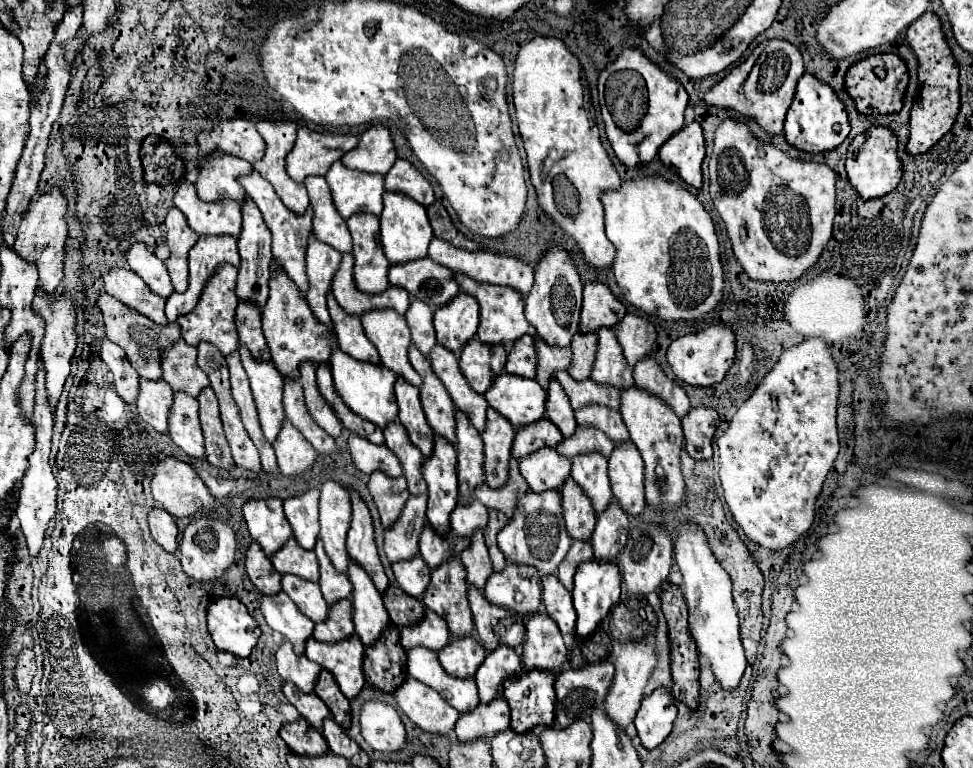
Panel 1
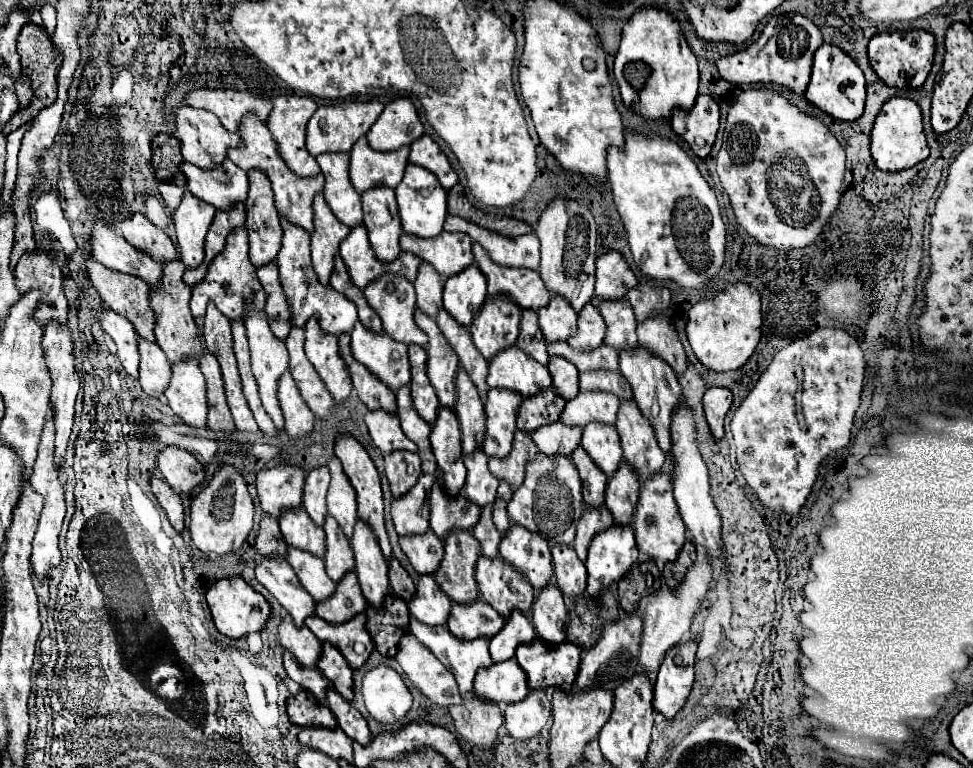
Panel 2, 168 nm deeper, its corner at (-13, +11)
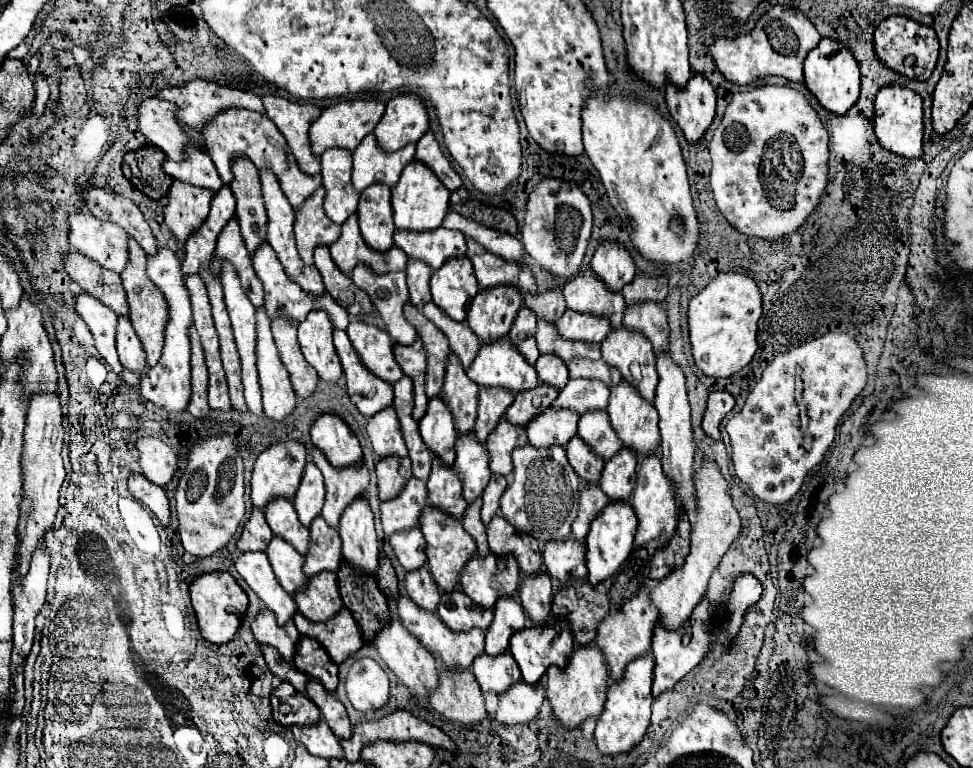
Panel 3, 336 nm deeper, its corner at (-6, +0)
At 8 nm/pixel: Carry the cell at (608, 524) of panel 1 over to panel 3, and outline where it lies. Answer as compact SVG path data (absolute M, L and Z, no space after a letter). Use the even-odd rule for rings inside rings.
M622 448L606 462L600 478L600 488L610 500L630 498L636 482L636 462L638 458L634 458L634 450L626 448Z

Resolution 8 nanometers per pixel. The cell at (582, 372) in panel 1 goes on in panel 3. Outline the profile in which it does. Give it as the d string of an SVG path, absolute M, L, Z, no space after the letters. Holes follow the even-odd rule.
M566 310L562 318L558 318L556 328L568 340L602 342L612 326L606 322L606 318L594 318L594 314L578 314L574 310Z

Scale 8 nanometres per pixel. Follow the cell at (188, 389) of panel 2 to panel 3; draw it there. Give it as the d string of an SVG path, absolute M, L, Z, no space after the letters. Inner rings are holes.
M158 246L158 252L148 256L146 262L146 274L148 278L162 290L170 318L166 322L166 334L164 334L164 348L158 364L150 368L142 382L140 382L140 392L144 398L154 402L156 406L162 406L168 412L182 412L186 410L190 402L190 340L188 340L188 326L192 324L192 308L190 308L190 298L188 290L182 282L180 274L180 260L174 256L172 250Z

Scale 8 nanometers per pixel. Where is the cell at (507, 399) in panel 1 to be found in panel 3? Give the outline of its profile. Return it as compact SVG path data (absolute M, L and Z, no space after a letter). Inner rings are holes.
M508 336L498 342L482 344L466 374L478 386L502 386L512 392L530 390L538 384L534 366L522 358Z

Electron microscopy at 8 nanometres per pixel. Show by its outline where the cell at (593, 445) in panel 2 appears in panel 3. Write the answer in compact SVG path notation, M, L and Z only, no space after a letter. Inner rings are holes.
M590 410L582 414L578 422L578 434L582 434L582 440L604 460L622 448L618 434L614 434L614 428L606 418L606 410Z

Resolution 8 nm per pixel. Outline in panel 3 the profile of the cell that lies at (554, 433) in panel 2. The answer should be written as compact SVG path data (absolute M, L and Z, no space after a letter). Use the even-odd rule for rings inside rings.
M550 406L550 410L544 410L538 414L538 418L526 424L530 444L536 448L554 444L566 446L568 440L576 434L578 418L580 416L574 414L574 410L554 410Z

